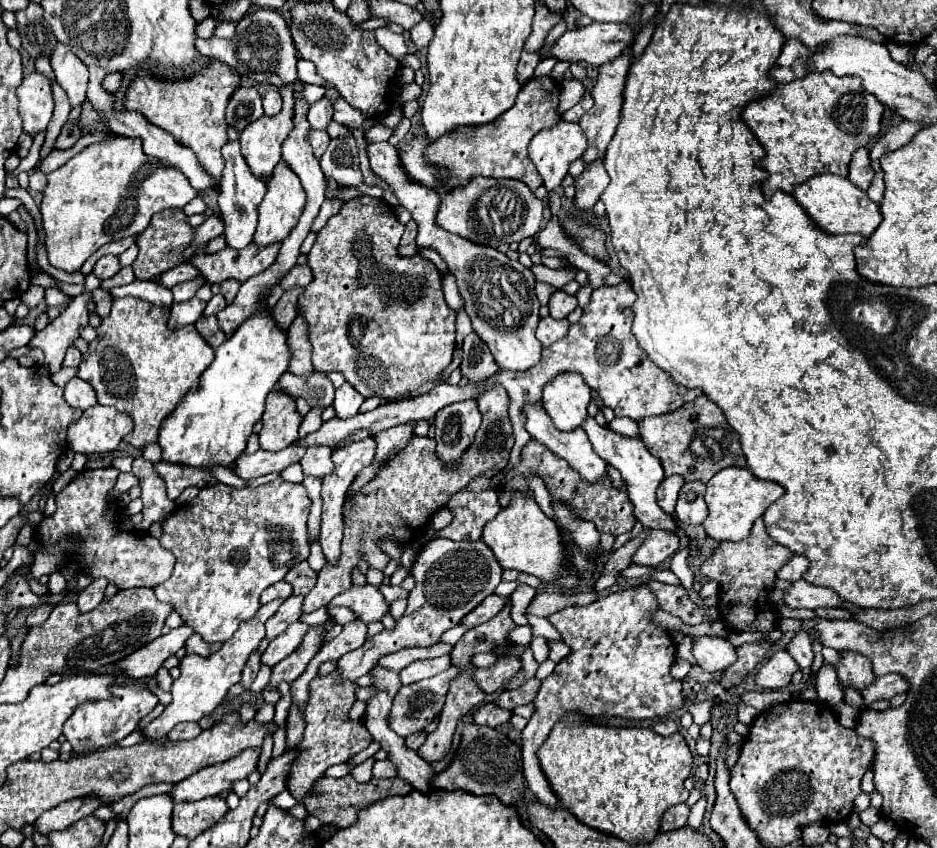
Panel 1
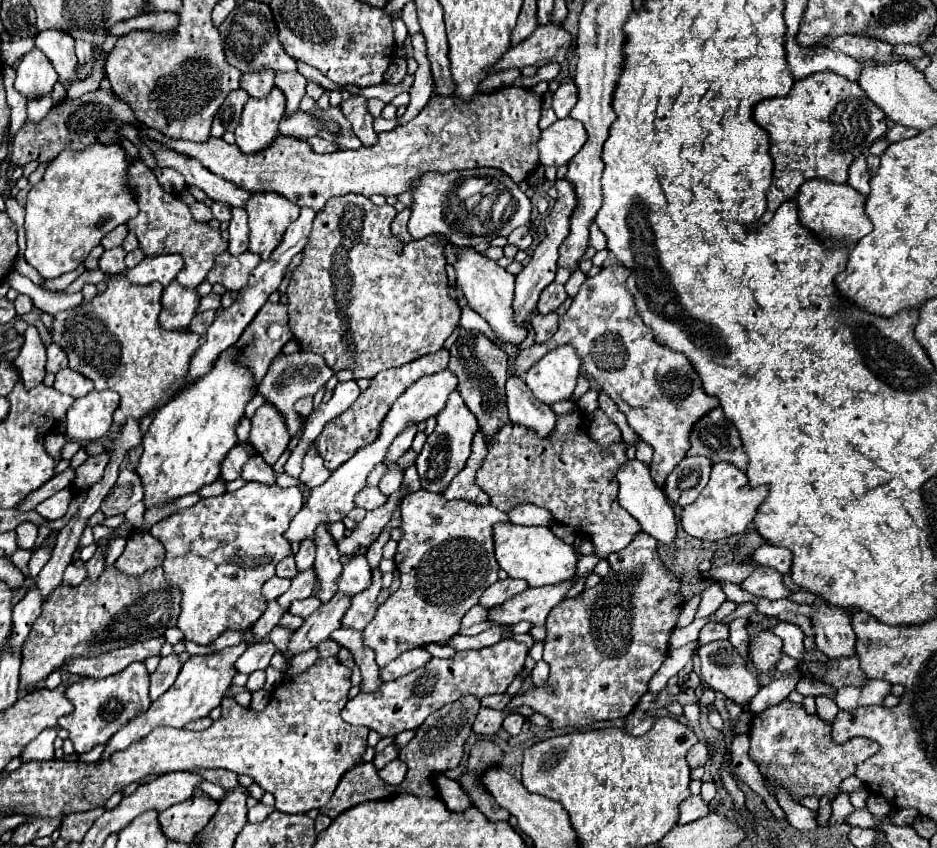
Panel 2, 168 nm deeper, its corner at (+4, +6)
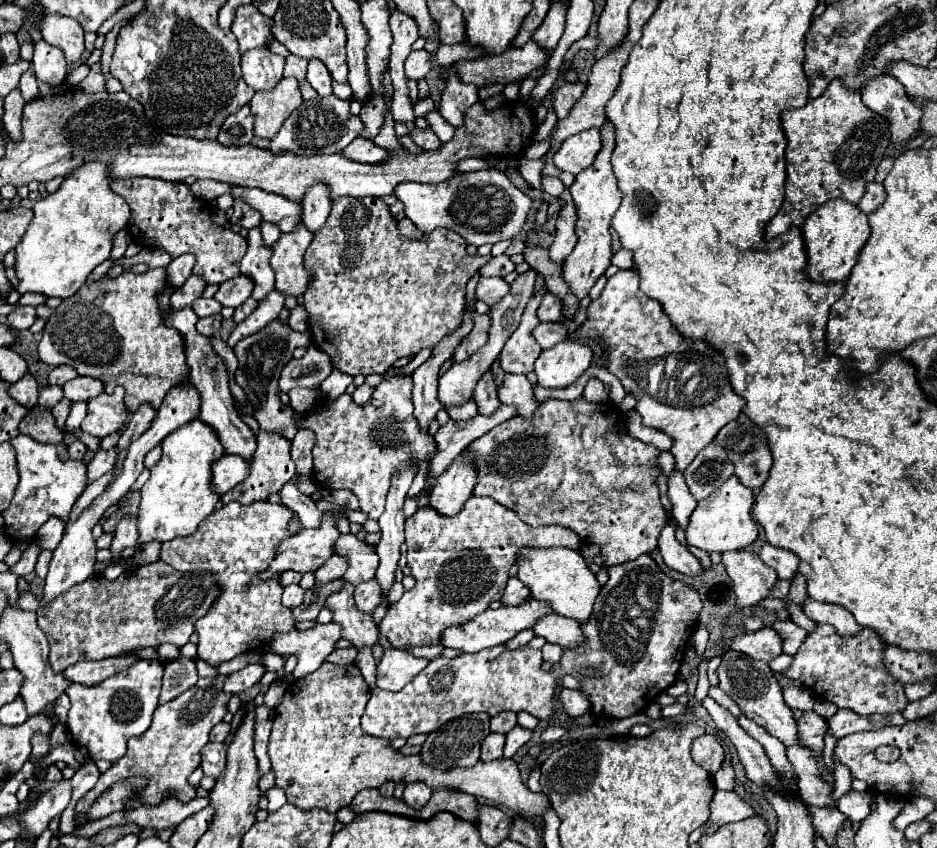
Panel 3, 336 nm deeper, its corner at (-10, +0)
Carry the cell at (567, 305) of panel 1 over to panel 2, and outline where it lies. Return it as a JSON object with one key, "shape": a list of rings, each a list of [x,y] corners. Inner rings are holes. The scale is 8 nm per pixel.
{"shape":[[[552,282],[552,284],[546,286],[544,292],[540,294],[540,300],[538,300],[538,312],[540,312],[540,314],[554,312],[566,298],[568,298],[568,294],[566,294],[564,286]]]}

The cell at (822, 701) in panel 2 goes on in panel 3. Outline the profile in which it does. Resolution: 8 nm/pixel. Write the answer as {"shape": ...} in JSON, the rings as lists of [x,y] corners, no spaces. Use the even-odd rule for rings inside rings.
{"shape":[[[834,760],[834,765],[835,789],[832,793],[832,797],[833,801],[836,802],[852,789],[852,776],[849,769],[839,761]]]}

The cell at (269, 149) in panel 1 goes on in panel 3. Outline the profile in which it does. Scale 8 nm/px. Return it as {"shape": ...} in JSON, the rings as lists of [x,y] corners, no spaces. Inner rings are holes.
{"shape":[[[284,78],[274,90],[256,92],[250,100],[254,114],[254,136],[270,140],[278,134],[284,120],[302,106],[302,94],[294,78]]]}

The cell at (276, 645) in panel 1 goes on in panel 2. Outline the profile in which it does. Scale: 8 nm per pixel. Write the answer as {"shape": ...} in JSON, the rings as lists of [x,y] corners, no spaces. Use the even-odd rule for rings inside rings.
{"shape":[[[260,642],[260,644],[248,646],[248,650],[234,662],[234,668],[242,674],[252,674],[256,670],[266,670],[274,652],[276,652],[276,646],[270,644],[270,642]]]}

